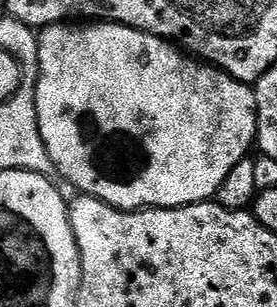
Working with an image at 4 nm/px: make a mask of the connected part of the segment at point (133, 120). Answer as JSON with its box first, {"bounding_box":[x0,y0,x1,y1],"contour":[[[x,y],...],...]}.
{"bounding_box":[35,23,257,209],"contour":[[[60,23],[48,25],[38,34],[39,82],[35,88],[37,119],[41,139],[61,175],[79,188],[80,194],[96,197],[118,209],[176,209],[182,205],[196,205],[214,198],[225,183],[225,175],[252,152],[257,141],[257,99],[254,88],[246,81],[230,77],[222,69],[200,63],[194,56],[176,47],[162,37],[142,33],[128,25],[114,23]]]}

